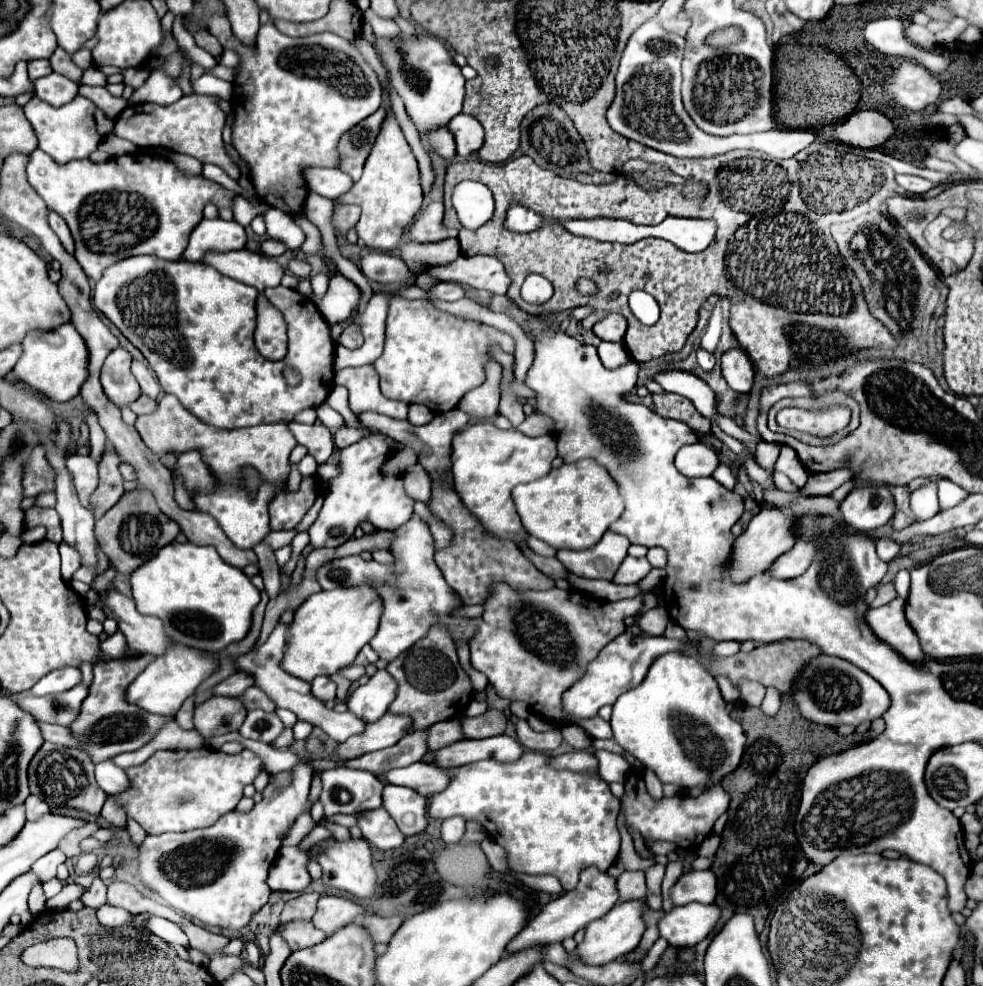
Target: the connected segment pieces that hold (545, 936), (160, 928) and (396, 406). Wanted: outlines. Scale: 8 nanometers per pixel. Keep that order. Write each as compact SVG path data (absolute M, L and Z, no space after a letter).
M588 867L586 871L582 871L578 887L574 891L564 893L562 897L550 901L548 905L544 905L542 911L536 917L532 917L526 923L526 927L506 945L506 953L510 955L514 951L524 951L524 949L530 949L536 945L548 945L548 943L556 943L566 937L572 937L578 929L584 929L590 921L606 915L614 907L616 899L618 899L616 879L610 877L608 873L600 873L596 867Z
M150 917L148 923L146 923L146 927L148 927L150 933L162 937L162 939L168 941L168 943L178 943L178 945L182 945L182 947L188 947L188 939L186 939L184 931L182 931L176 923L172 923L172 921L168 921L168 919Z
M374 365L340 369L334 375L334 383L348 387L348 391L350 391L348 405L350 405L352 413L376 411L376 413L388 415L392 419L407 420L408 405L401 401L390 401L380 393L378 373L376 373Z

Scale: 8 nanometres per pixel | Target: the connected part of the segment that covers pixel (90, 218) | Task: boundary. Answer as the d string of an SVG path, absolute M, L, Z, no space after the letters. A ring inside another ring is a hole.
M36 149L30 153L26 175L28 183L44 199L48 209L56 211L68 223L76 241L74 257L78 263L82 263L84 273L94 281L102 277L102 271L108 265L132 255L156 255L160 259L178 261L188 245L190 233L202 221L202 209L208 203L214 203L218 209L232 207L236 197L234 191L224 189L216 181L204 179L202 175L186 175L170 159L146 151L112 157L106 163L82 159L58 165L54 159L50 159L50 155Z

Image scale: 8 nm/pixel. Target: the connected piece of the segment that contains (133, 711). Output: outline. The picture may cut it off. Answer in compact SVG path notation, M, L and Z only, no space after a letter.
M142 655L136 661L118 659L118 661L106 661L106 663L94 665L94 681L90 685L90 695L82 701L80 713L70 725L72 737L76 737L80 749L90 755L92 763L106 761L106 759L116 757L118 753L124 753L124 751L140 749L170 719L170 717L162 717L162 715L150 715L148 711L140 711L140 707L128 705L122 699L124 689L130 685L130 681L136 679L136 675L152 659L154 659L154 655Z

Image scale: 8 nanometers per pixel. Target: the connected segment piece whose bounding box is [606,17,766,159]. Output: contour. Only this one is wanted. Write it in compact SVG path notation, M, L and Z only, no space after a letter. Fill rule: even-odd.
M656 17L640 25L626 43L616 73L616 97L606 111L608 125L626 139L638 141L656 151L674 157L716 157L732 149L756 149L766 153L766 133L716 137L696 127L682 107L680 99L680 63L684 53L684 37L668 33Z

